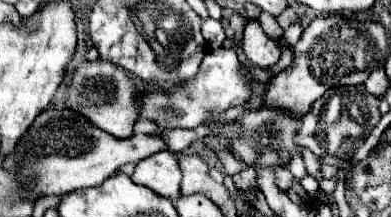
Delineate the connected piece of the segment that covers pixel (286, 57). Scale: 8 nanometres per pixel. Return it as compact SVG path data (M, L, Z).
M281 45L281 59L279 59L279 61L277 61L273 67L269 67L269 73L273 73L273 75L281 73L283 69L287 69L287 67L291 65L293 57L295 57L293 49L291 49L291 47L287 47L287 45Z

